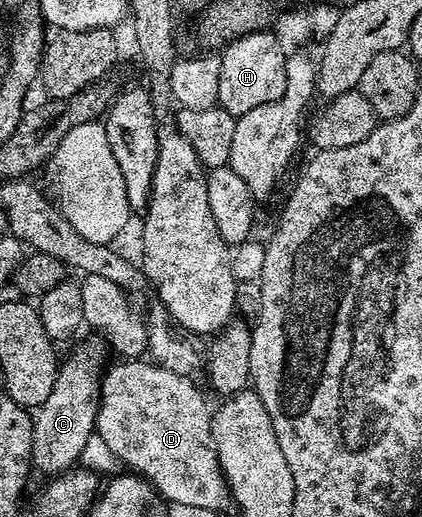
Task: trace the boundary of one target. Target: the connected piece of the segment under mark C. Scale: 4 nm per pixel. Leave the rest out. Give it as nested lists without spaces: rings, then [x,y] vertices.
[[[92,336],[68,359],[59,363],[54,388],[50,396],[32,414],[31,469],[40,474],[55,476],[73,469],[81,461],[90,436],[96,433],[96,417],[100,407],[100,379],[106,369],[104,357],[109,347],[99,337]]]

